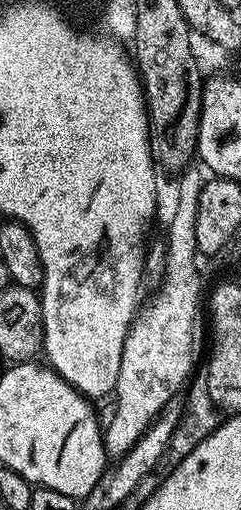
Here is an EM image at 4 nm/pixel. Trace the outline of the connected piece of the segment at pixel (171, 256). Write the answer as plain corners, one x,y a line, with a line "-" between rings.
192,163
190,166
183,169
179,178
181,179
177,189
177,203
169,223
169,233
167,235
167,257
165,261
169,266
171,266
171,268
169,268
167,271
167,277
161,287
161,291
158,297
154,299
153,305
149,309
142,308
136,314
130,329
127,331
125,345
122,347
121,369
119,370
118,383
115,386
115,390
113,392
113,399
116,399
117,407
115,409
111,423
108,426
106,424
103,429
103,448
106,451
107,459
113,463
118,463
120,460
122,460
122,458
124,458
124,456
126,456
129,451
131,451
131,449
133,449
134,445
136,445
138,440
140,440
144,432
146,432
149,426
156,420
156,417
162,412
165,403
167,403
167,401
169,401
169,399
172,397
178,396
180,394
181,390
179,389
186,383
193,367
193,335
195,333
195,319
199,311
199,301
201,299
201,277
197,269
197,259
199,260
199,252
196,243
196,215
198,214
199,195
207,177
205,174
204,166
202,164

